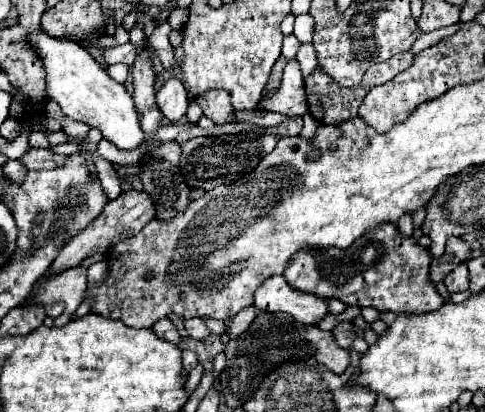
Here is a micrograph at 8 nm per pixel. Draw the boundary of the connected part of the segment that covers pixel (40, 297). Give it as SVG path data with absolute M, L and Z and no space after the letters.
M77 266L65 270L61 276L53 276L47 282L39 286L35 292L35 298L27 302L27 306L35 304L53 304L53 302L65 302L67 316L73 316L77 306L83 302L87 292L88 268Z

